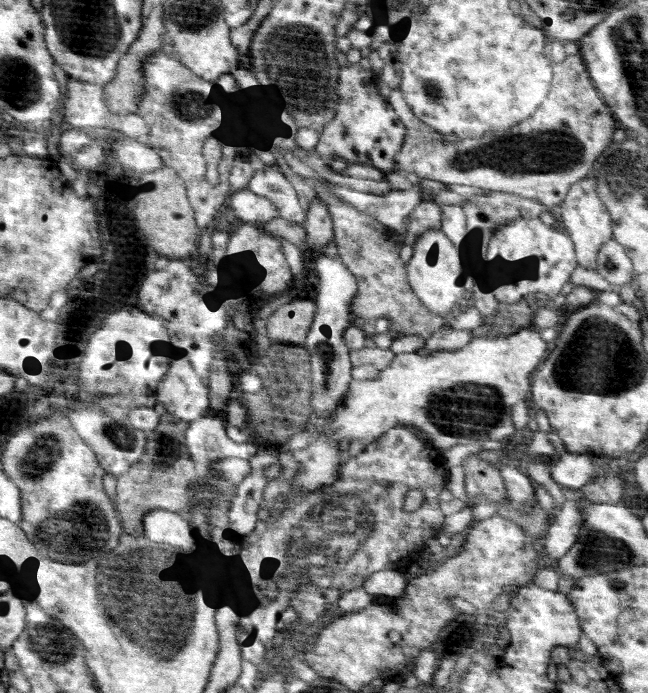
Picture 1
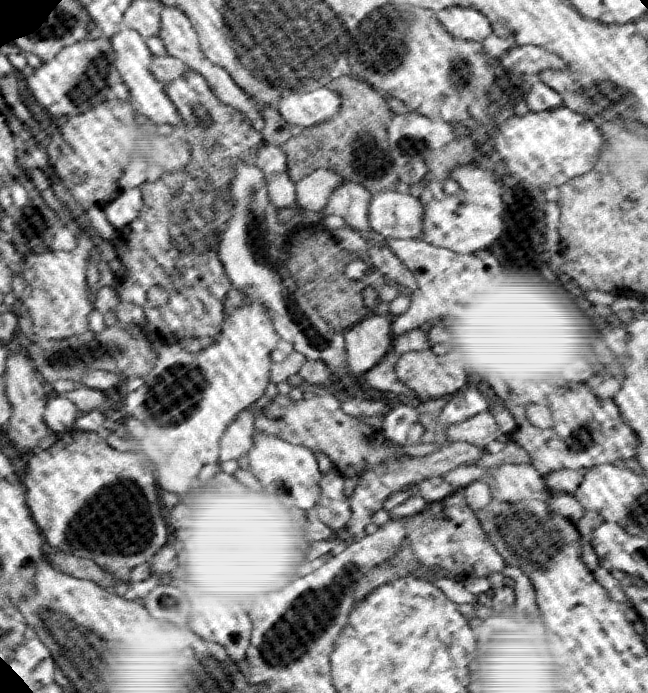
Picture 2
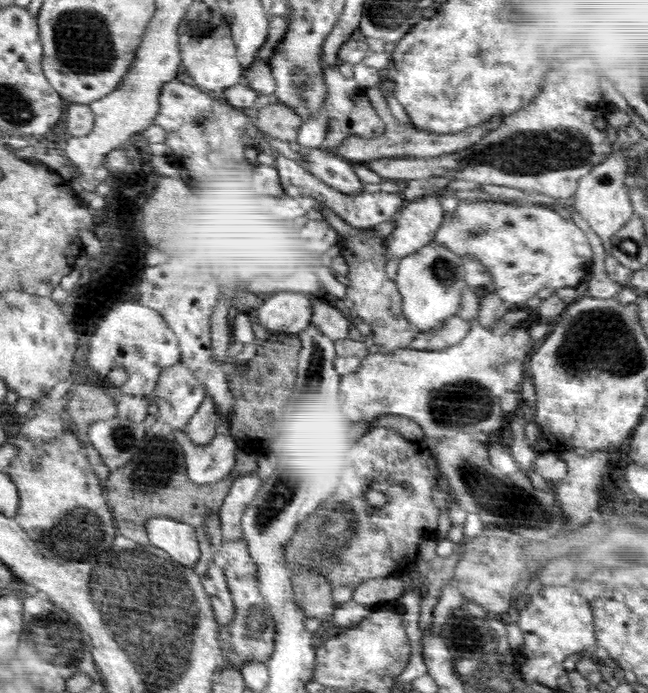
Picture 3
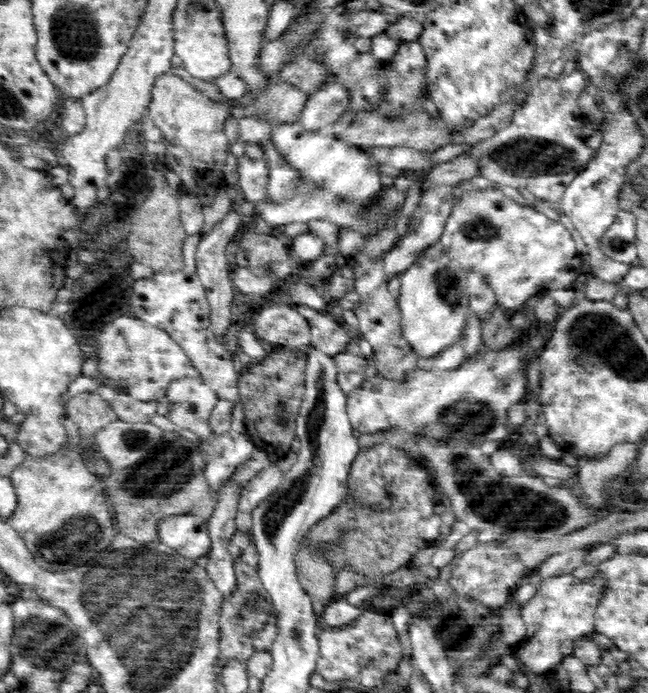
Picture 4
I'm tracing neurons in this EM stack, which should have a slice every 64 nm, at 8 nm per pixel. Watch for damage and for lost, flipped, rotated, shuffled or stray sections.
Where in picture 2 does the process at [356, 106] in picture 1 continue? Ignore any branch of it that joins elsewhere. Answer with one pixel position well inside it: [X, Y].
[445, 535]

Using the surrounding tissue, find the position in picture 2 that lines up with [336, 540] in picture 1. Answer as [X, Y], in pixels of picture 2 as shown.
[186, 211]

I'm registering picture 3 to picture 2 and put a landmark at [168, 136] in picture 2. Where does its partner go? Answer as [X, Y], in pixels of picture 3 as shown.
[302, 618]

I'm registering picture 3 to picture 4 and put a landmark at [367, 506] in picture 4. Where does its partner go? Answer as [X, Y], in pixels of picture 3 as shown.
[365, 496]

